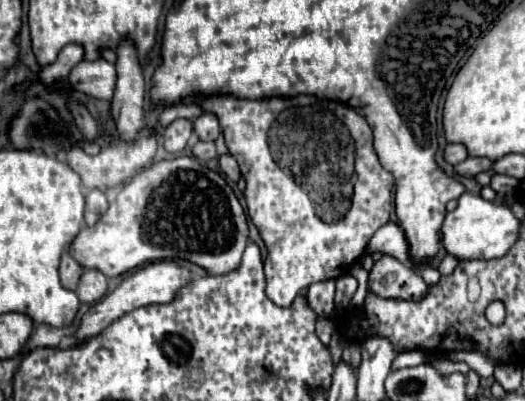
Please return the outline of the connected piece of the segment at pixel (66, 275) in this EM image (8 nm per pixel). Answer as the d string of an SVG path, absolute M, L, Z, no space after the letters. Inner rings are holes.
M63 253L61 255L61 265L59 265L59 277L61 277L61 285L65 289L75 289L77 283L79 283L79 277L83 273L83 267L69 255L69 253Z

